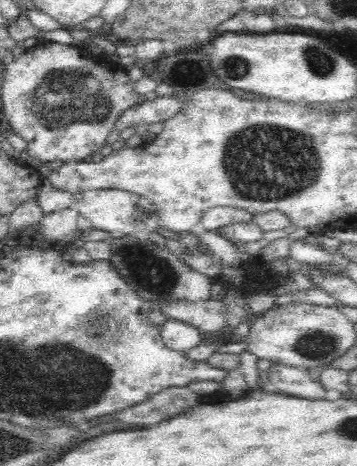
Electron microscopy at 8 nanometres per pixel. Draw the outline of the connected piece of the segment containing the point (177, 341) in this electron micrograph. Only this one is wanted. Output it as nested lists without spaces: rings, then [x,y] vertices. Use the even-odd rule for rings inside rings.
[[[168,319],[160,331],[165,347],[181,354],[203,343],[204,335],[198,329],[179,320]]]

